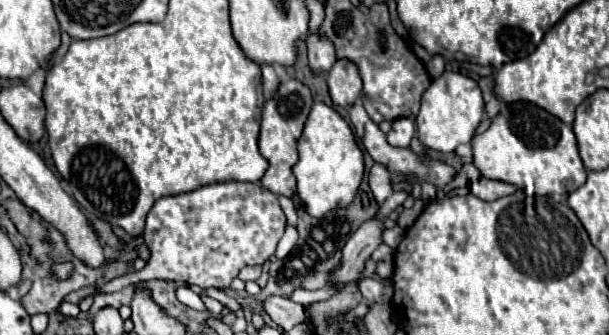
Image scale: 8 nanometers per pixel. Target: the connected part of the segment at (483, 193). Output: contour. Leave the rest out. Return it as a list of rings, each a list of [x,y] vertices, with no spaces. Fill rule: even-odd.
[[[480,176],[474,184],[470,184],[470,192],[474,196],[478,196],[480,200],[498,200],[502,196],[508,196],[508,194],[514,194],[514,186],[512,184],[506,184],[506,182],[500,182],[500,180],[490,180],[490,178],[484,178]]]

